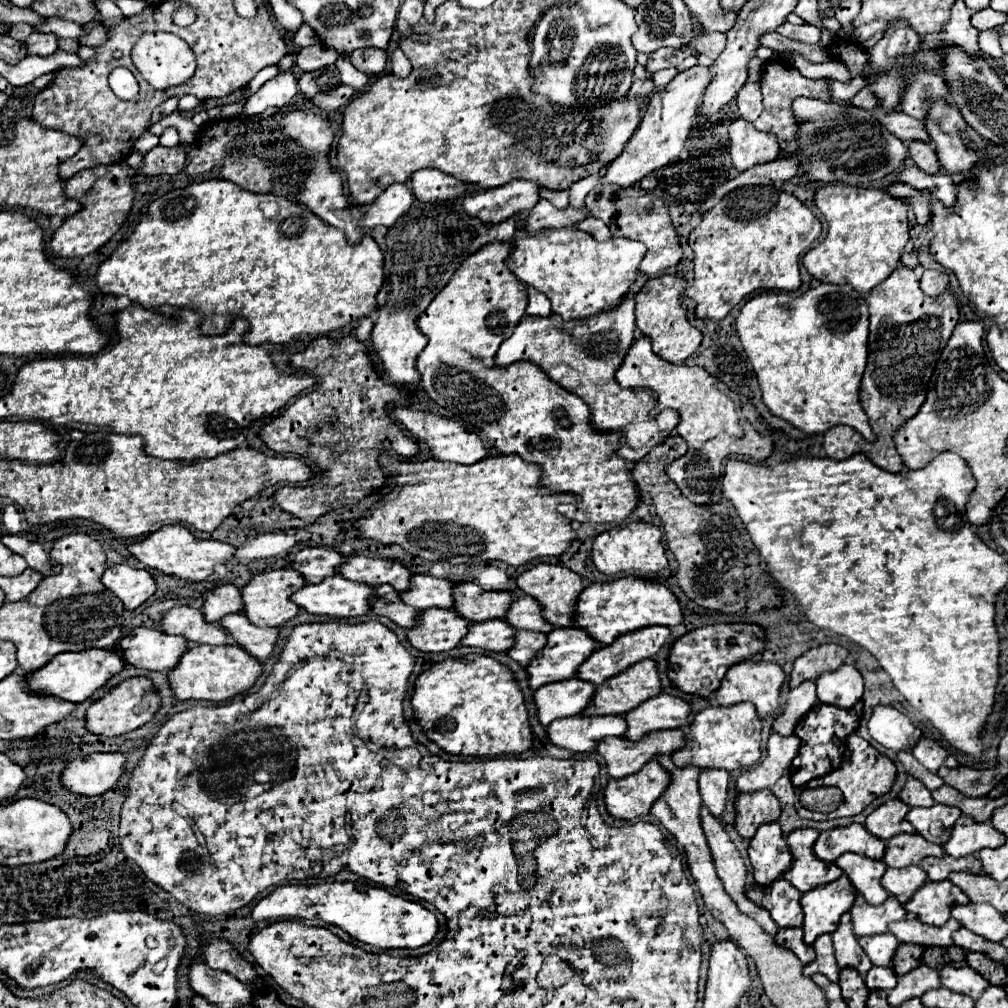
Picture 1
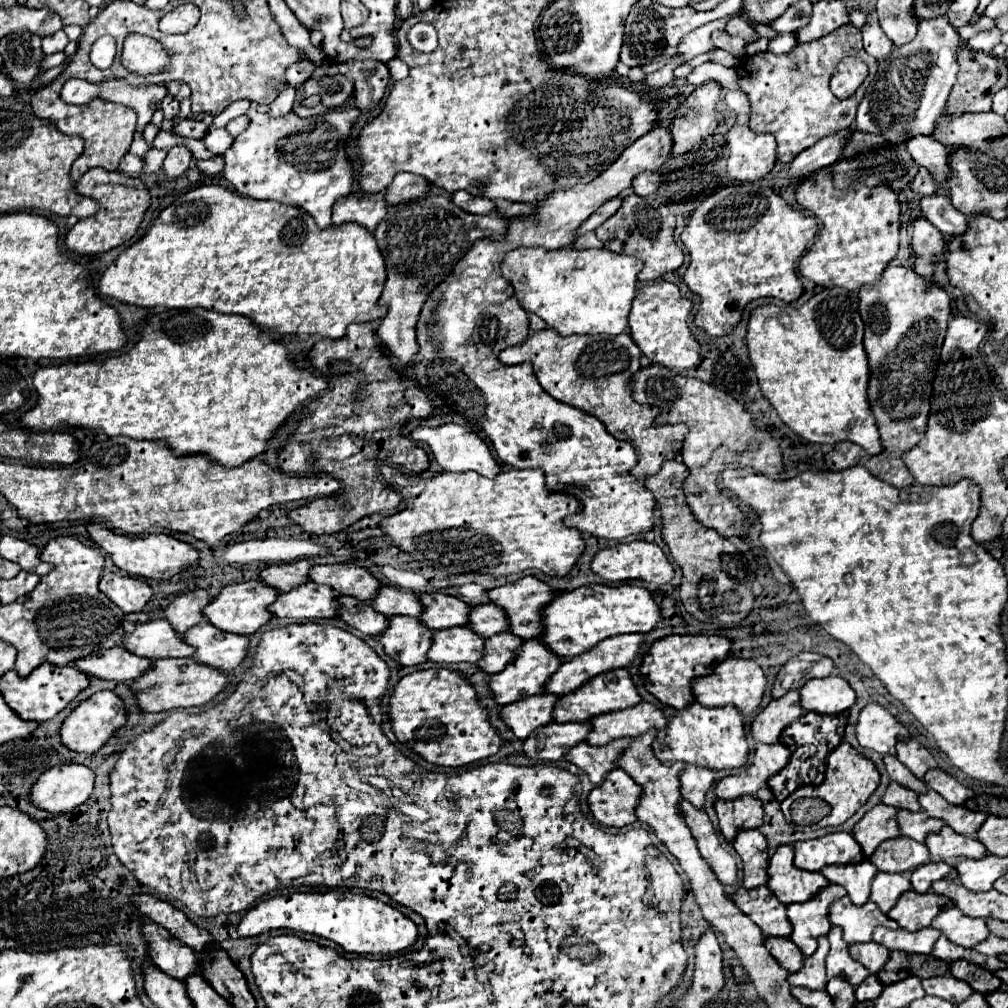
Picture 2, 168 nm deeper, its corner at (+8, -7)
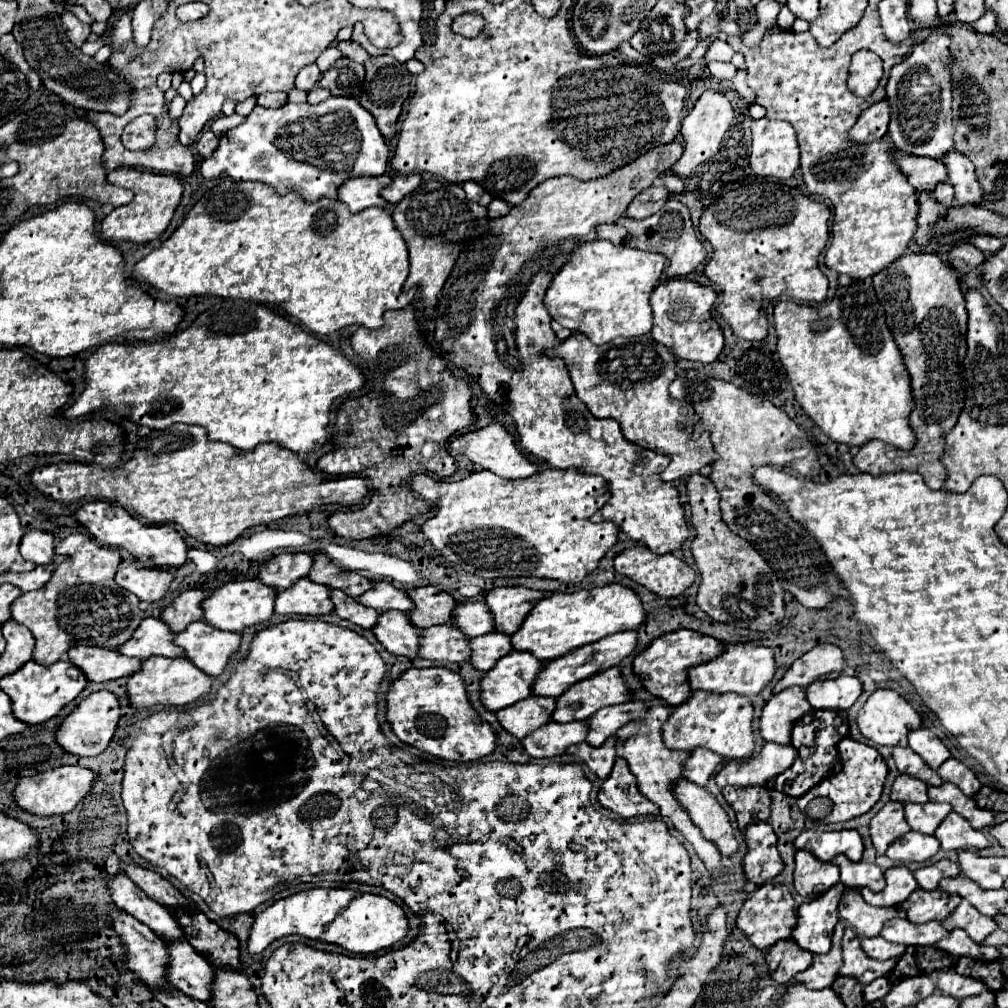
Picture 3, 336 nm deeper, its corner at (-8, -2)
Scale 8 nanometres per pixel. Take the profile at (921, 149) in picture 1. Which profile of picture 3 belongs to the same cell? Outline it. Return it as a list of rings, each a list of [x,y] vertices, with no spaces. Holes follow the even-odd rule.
[[[940,182],[940,184],[936,184],[934,196],[936,196],[936,200],[938,200],[944,208],[950,208],[952,202],[954,202],[954,188],[952,188],[952,184],[950,184],[950,182]]]

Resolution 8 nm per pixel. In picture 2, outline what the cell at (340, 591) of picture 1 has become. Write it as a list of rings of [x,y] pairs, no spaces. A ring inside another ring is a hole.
[[[308,581],[304,587],[294,587],[288,593],[280,593],[270,605],[270,613],[280,619],[332,619],[336,615],[338,601],[328,585]]]

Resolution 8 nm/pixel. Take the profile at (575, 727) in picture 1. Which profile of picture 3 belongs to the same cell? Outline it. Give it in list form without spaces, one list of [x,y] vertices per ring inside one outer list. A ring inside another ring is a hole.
[[[580,720],[566,722],[566,724],[550,722],[542,730],[528,734],[522,740],[522,744],[532,758],[552,758],[564,754],[566,748],[584,742],[586,734],[588,734],[588,726],[586,722]]]

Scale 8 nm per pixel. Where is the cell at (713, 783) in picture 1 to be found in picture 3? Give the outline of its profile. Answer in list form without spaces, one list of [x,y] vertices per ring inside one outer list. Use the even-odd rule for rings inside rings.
[[[694,750],[690,760],[684,764],[684,778],[698,786],[706,786],[720,766],[722,758],[718,754],[712,754],[710,750]]]

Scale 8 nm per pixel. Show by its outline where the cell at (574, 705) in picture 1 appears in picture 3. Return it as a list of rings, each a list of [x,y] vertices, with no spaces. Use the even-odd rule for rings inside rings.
[[[530,696],[498,710],[496,716],[510,734],[514,734],[516,738],[524,738],[526,734],[532,734],[534,730],[546,726],[552,720],[554,710],[556,698]]]

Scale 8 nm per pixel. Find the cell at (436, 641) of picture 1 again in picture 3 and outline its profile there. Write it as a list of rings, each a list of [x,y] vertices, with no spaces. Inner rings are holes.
[[[388,610],[382,614],[382,618],[378,618],[372,632],[388,652],[396,656],[418,658],[420,628],[412,624],[408,614],[400,610]]]

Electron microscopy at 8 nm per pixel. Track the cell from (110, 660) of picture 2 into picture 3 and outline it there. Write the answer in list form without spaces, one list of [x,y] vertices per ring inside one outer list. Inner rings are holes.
[[[74,646],[74,650],[70,650],[68,656],[92,682],[104,682],[104,680],[130,676],[142,668],[140,658],[124,656],[122,652],[116,652],[112,648]]]

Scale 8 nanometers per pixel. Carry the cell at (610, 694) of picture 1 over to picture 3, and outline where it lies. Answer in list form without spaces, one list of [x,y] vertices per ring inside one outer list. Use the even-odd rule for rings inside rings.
[[[608,668],[592,678],[576,682],[568,688],[562,696],[556,698],[556,714],[552,716],[554,722],[572,722],[572,720],[586,720],[596,710],[630,702],[634,694],[628,690],[622,670]]]

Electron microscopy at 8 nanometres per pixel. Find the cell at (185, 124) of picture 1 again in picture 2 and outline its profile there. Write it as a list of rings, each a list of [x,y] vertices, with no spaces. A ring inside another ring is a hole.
[[[167,94],[161,103],[164,118],[173,119],[179,112],[179,102],[171,94]]]

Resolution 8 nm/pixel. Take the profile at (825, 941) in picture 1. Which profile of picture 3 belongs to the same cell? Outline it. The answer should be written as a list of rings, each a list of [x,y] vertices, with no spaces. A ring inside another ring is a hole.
[[[838,922],[832,936],[832,948],[828,954],[814,954],[814,962],[806,972],[800,972],[796,976],[796,982],[806,984],[808,988],[820,990],[830,988],[834,978],[838,976],[842,968],[842,934],[844,934],[844,922]]]

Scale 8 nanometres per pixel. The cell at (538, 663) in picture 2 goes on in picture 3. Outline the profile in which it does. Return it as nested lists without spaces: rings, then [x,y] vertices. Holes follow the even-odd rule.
[[[514,650],[512,654],[500,658],[500,662],[484,674],[482,678],[482,702],[488,710],[500,710],[504,706],[512,706],[518,700],[524,700],[532,694],[534,680],[538,678],[540,670],[544,670],[546,662],[538,660],[532,652],[518,652]]]

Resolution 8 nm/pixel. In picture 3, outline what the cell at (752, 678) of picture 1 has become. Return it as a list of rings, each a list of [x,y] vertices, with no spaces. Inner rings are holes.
[[[728,644],[726,652],[710,662],[694,666],[690,670],[690,686],[692,690],[706,690],[706,692],[736,692],[742,696],[756,696],[760,694],[774,678],[776,664],[774,652],[766,646],[752,646],[752,644]]]

